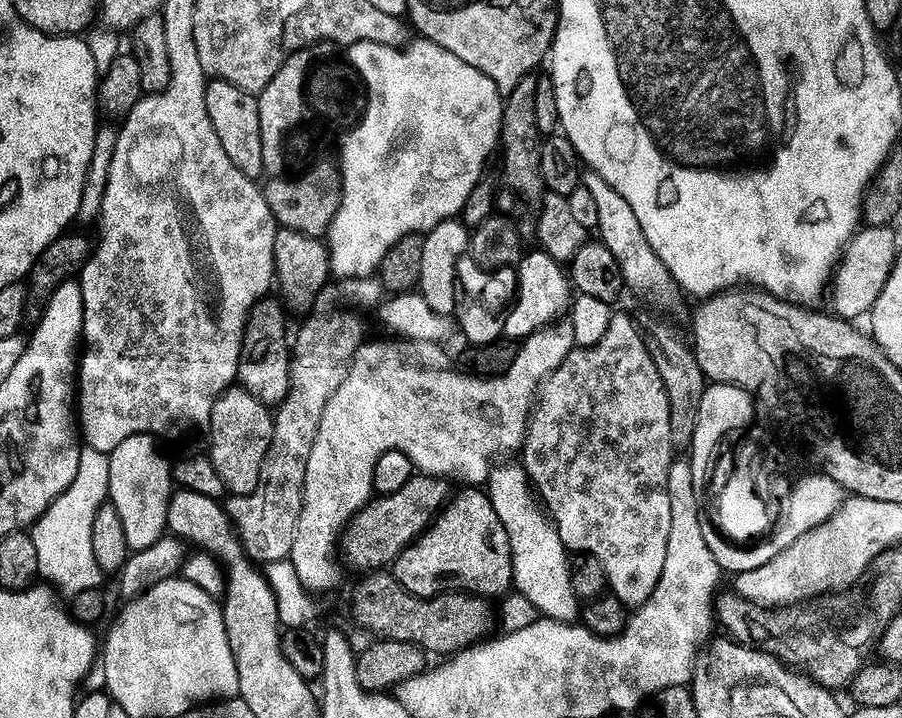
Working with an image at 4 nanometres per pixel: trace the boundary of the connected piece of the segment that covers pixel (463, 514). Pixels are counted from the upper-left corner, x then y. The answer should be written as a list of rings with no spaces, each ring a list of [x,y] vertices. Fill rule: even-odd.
[[[476,486],[461,487],[461,492],[451,497],[440,509],[435,520],[417,540],[405,546],[398,559],[392,561],[390,571],[406,591],[415,596],[438,596],[442,590],[463,590],[473,596],[485,598],[503,597],[513,587],[510,538],[506,538],[506,526],[494,514],[487,491]]]

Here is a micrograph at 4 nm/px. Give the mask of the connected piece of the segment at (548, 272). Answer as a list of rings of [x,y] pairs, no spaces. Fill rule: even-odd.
[[[540,248],[534,250],[530,253],[527,251],[516,265],[519,287],[516,289],[516,297],[502,318],[504,333],[508,338],[518,340],[547,327],[571,307],[572,286],[563,265],[546,251]]]

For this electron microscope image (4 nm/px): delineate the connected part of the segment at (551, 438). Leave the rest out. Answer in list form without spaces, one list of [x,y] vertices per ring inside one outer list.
[[[619,310],[613,311],[612,317],[610,318],[610,326],[606,326],[606,334],[602,334],[602,338],[596,344],[590,346],[575,347],[570,354],[566,354],[566,358],[553,370],[550,375],[544,379],[543,384],[538,389],[538,395],[534,401],[534,407],[528,417],[528,429],[524,431],[524,443],[522,445],[522,467],[528,474],[531,487],[538,493],[540,491],[539,499],[544,499],[543,507],[546,509],[547,515],[550,517],[553,524],[556,525],[556,532],[562,538],[565,549],[572,554],[587,554],[598,558],[598,562],[602,562],[604,567],[604,574],[606,577],[607,587],[610,589],[611,595],[616,596],[625,606],[639,606],[644,604],[650,598],[650,594],[654,594],[654,586],[658,586],[658,578],[662,578],[662,566],[666,563],[666,542],[670,542],[670,494],[668,493],[668,487],[666,486],[666,478],[668,477],[668,471],[672,465],[674,459],[674,453],[672,453],[672,440],[674,440],[674,434],[670,430],[670,406],[666,402],[666,390],[662,386],[662,378],[658,378],[658,370],[654,366],[654,358],[650,354],[648,349],[648,341],[641,329],[627,316],[624,312]]]

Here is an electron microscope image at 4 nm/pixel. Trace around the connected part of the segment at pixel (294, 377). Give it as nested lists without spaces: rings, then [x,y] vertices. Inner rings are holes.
[[[353,276],[351,278],[340,278],[335,282],[325,284],[324,289],[318,294],[314,306],[303,317],[304,325],[297,332],[294,332],[294,339],[290,344],[290,382],[288,393],[283,402],[275,409],[272,422],[272,441],[270,442],[262,470],[258,478],[258,486],[249,496],[229,495],[226,500],[226,511],[236,529],[236,537],[244,548],[244,554],[249,560],[257,565],[276,564],[279,560],[287,561],[292,554],[292,543],[294,542],[294,530],[300,506],[302,504],[302,486],[304,485],[304,471],[306,470],[306,458],[310,452],[312,439],[316,433],[316,427],[320,421],[320,415],[324,409],[324,403],[328,396],[346,378],[348,368],[352,365],[354,354],[359,350],[360,345],[365,343],[364,320],[352,308],[375,309],[381,303],[382,285],[379,279],[372,276]]]

